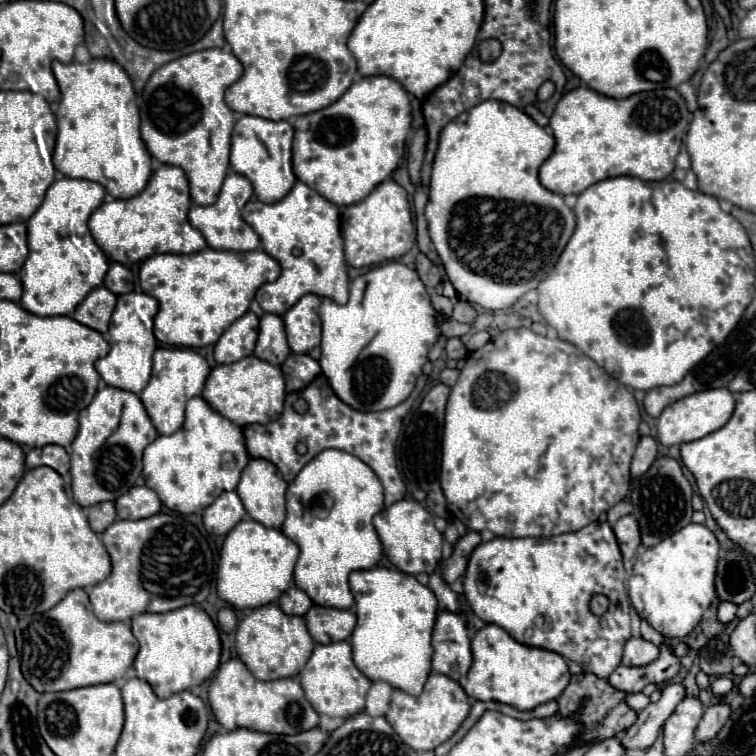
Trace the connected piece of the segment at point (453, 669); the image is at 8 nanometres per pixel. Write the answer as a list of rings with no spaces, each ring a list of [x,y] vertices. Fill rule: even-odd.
[[[438,613],[432,633],[432,647],[434,673],[442,673],[454,681],[460,681],[468,673],[472,665],[470,637],[466,631],[466,623],[456,613]]]

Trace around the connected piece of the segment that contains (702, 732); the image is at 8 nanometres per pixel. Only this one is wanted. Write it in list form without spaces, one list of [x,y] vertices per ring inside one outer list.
[[[726,701],[706,707],[706,711],[700,719],[700,725],[696,729],[696,739],[698,741],[714,739],[716,733],[722,729],[722,725],[728,721],[728,717],[730,717],[730,705]]]

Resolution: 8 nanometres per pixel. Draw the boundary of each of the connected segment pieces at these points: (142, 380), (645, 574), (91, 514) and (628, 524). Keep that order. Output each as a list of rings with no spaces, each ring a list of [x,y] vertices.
[[[131,292],[118,295],[118,303],[110,321],[110,331],[106,333],[110,351],[106,357],[96,361],[96,369],[106,385],[132,391],[136,395],[148,385],[152,373],[152,353],[156,350],[153,326],[158,309],[158,301],[146,293]]]
[[[690,523],[658,545],[644,549],[636,559],[632,569],[634,573],[628,581],[630,601],[640,619],[648,621],[668,639],[686,637],[700,623],[704,611],[716,597],[714,577],[718,551],[720,545],[714,533],[706,525],[698,523]]]
[[[104,501],[104,503],[90,507],[88,509],[88,521],[90,521],[90,527],[94,529],[94,533],[102,533],[108,525],[112,525],[116,521],[114,503]]]
[[[626,515],[622,519],[618,519],[618,523],[614,525],[614,533],[620,545],[620,551],[624,555],[626,561],[630,561],[638,549],[640,549],[640,529],[638,529],[638,521],[632,515]]]

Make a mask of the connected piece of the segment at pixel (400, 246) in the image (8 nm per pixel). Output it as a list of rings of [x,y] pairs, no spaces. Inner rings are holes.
[[[386,179],[366,199],[342,209],[342,235],[344,235],[346,263],[358,269],[358,267],[378,265],[386,259],[398,259],[406,255],[416,243],[416,227],[412,220],[406,189],[392,179]]]

